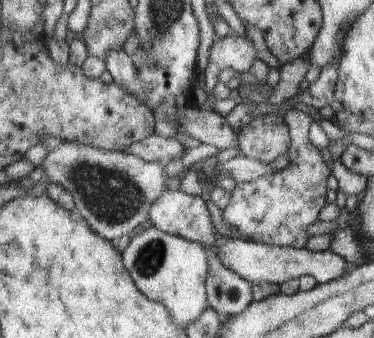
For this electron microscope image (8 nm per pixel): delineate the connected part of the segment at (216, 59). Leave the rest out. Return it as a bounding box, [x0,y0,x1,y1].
[203,32,256,110]

